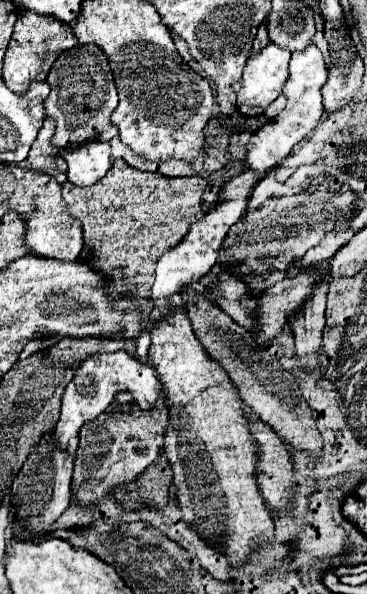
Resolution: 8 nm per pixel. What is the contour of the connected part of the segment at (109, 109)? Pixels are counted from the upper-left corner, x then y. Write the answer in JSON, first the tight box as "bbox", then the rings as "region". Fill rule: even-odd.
{"bbox":[45,43,117,147],"region":[[[79,43],[61,53],[47,75],[47,83],[51,85],[51,95],[45,99],[45,111],[57,123],[53,137],[55,147],[81,145],[99,137],[99,133],[111,125],[109,117],[117,107],[117,87],[109,59],[95,43]]]}

